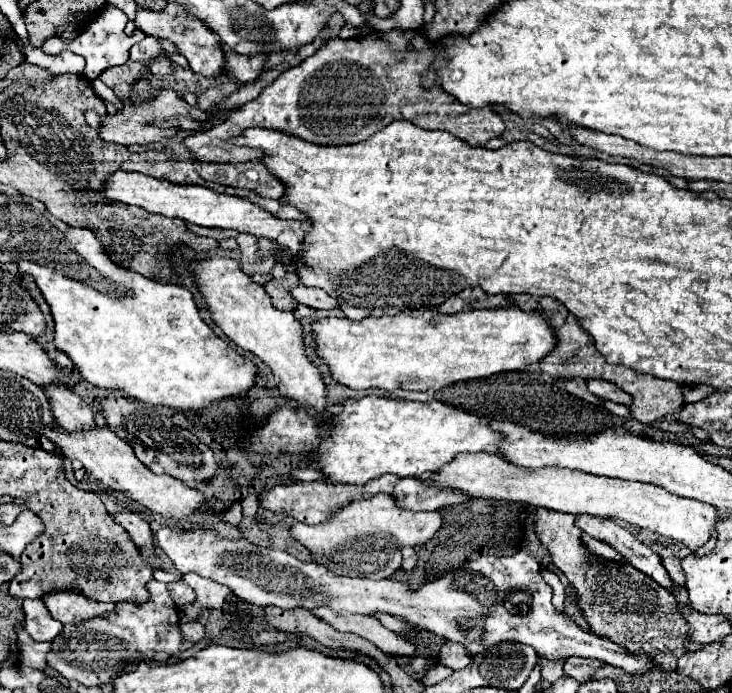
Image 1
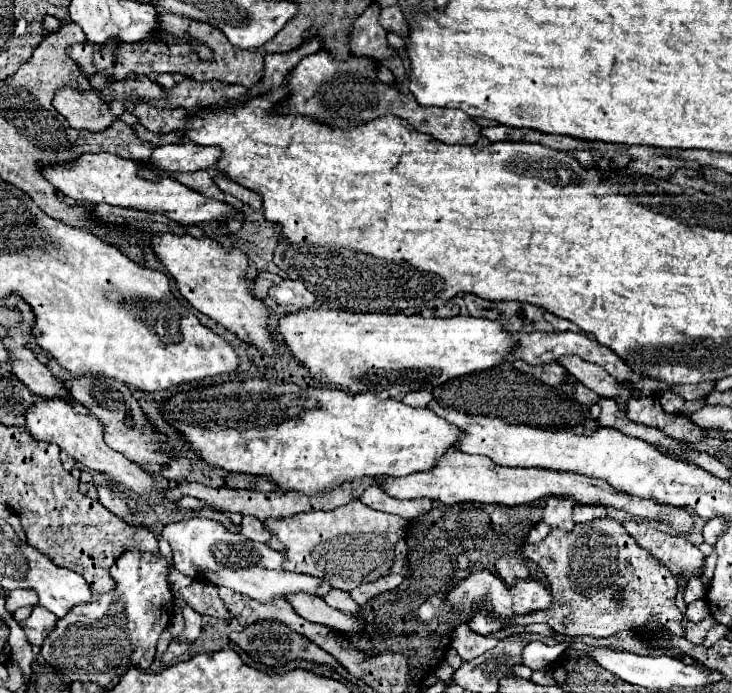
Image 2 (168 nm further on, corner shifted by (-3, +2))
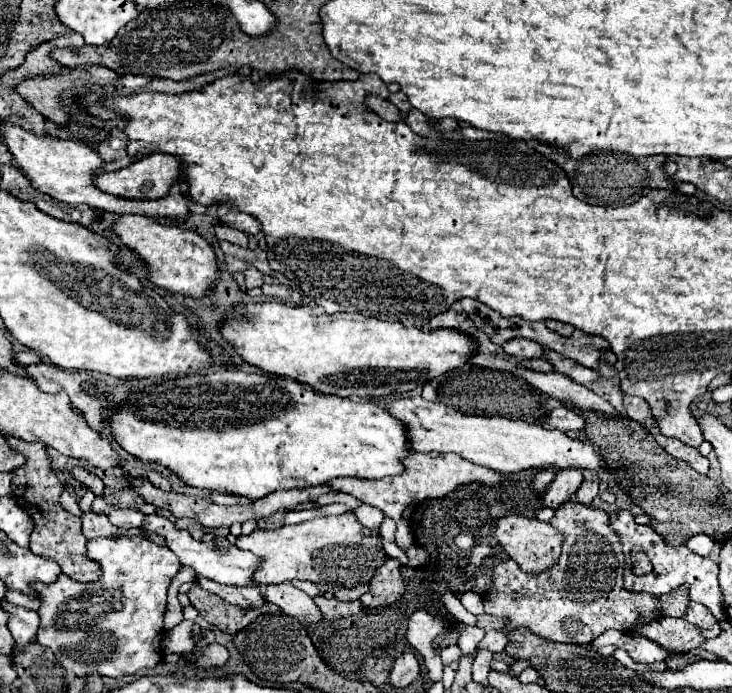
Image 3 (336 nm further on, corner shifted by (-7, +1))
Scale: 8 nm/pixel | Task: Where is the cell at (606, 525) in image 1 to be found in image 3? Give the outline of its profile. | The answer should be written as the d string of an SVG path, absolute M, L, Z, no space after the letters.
M584 478L584 482L576 490L576 500L590 506L592 500L598 496L598 486L600 486L600 478Z

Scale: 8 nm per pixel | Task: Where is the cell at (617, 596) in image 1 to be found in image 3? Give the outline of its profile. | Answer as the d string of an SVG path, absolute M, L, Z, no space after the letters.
M570 468L570 470L558 470L556 478L550 482L548 490L544 492L544 498L542 502L548 506L548 508L558 508L560 504L568 502L572 498L572 494L578 490L580 482L584 480L582 472L576 470L576 468Z

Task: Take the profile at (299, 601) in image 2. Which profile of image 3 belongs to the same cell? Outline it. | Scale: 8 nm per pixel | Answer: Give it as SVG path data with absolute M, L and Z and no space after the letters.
M290 582L284 584L272 584L264 588L264 600L270 604L280 606L286 614L302 620L302 622L320 622L322 614L312 602L308 594L294 588Z

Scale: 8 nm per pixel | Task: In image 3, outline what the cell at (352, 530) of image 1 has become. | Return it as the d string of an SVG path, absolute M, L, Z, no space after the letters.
M354 514L314 518L296 526L282 526L276 530L254 530L248 536L240 536L236 546L240 550L250 550L260 558L260 566L252 576L252 582L256 586L282 584L298 578L354 588L358 584L368 584L374 572L386 560L380 534L364 528L354 518Z

